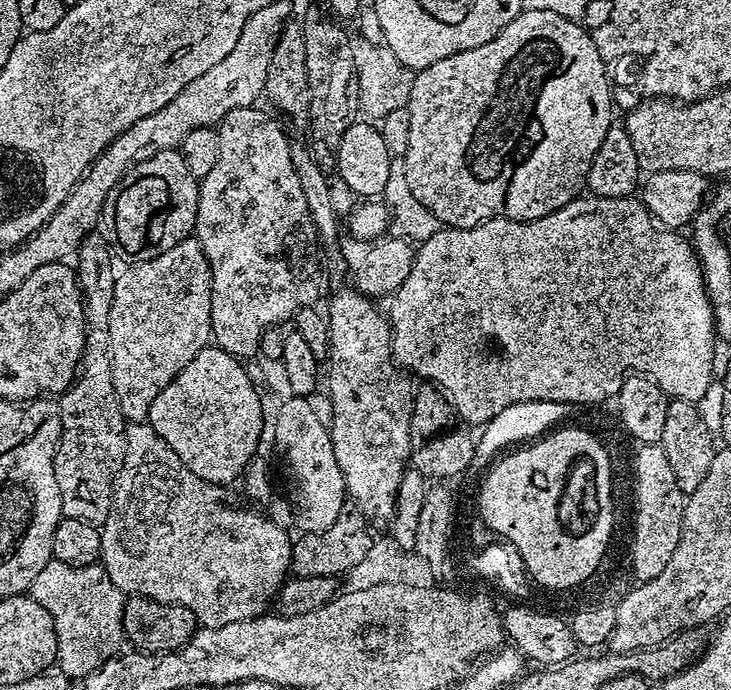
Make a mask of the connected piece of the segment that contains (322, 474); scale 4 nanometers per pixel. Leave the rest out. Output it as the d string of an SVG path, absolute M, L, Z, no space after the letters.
M293 395L287 399L279 406L274 418L274 440L286 470L294 522L301 533L320 533L329 529L345 509L345 479L335 461L329 427L312 406L313 401Z

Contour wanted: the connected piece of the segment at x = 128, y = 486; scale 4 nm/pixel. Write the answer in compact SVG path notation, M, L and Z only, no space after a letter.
M147 422L129 423L124 429L124 437L126 438L124 465L120 471L120 477L116 480L116 489L112 491L110 514L100 528L100 560L110 578L110 582L114 582L116 589L128 596L145 596L151 600L157 600L159 604L186 606L186 610L190 610L190 614L194 614L197 625L206 628L227 626L230 622L253 620L256 617L265 615L269 611L268 603L271 600L273 603L277 599L278 593L292 567L293 537L288 537L288 532L282 525L275 524L268 516L263 516L256 509L259 507L235 508L232 504L223 504L220 501L221 489L217 485L198 478L198 474L194 474L188 469L180 461L178 454L174 454L174 450L170 450L170 446L166 446L164 439L153 430L151 424Z

